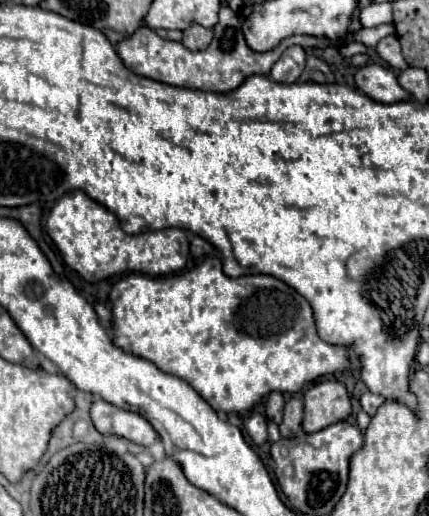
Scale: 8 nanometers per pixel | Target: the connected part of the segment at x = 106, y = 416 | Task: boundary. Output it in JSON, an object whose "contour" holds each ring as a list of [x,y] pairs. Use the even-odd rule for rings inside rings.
{"contour":[[[103,399],[93,401],[89,413],[95,429],[103,435],[119,435],[145,447],[153,445],[159,439],[147,419],[143,419],[137,413],[119,409]]]}

